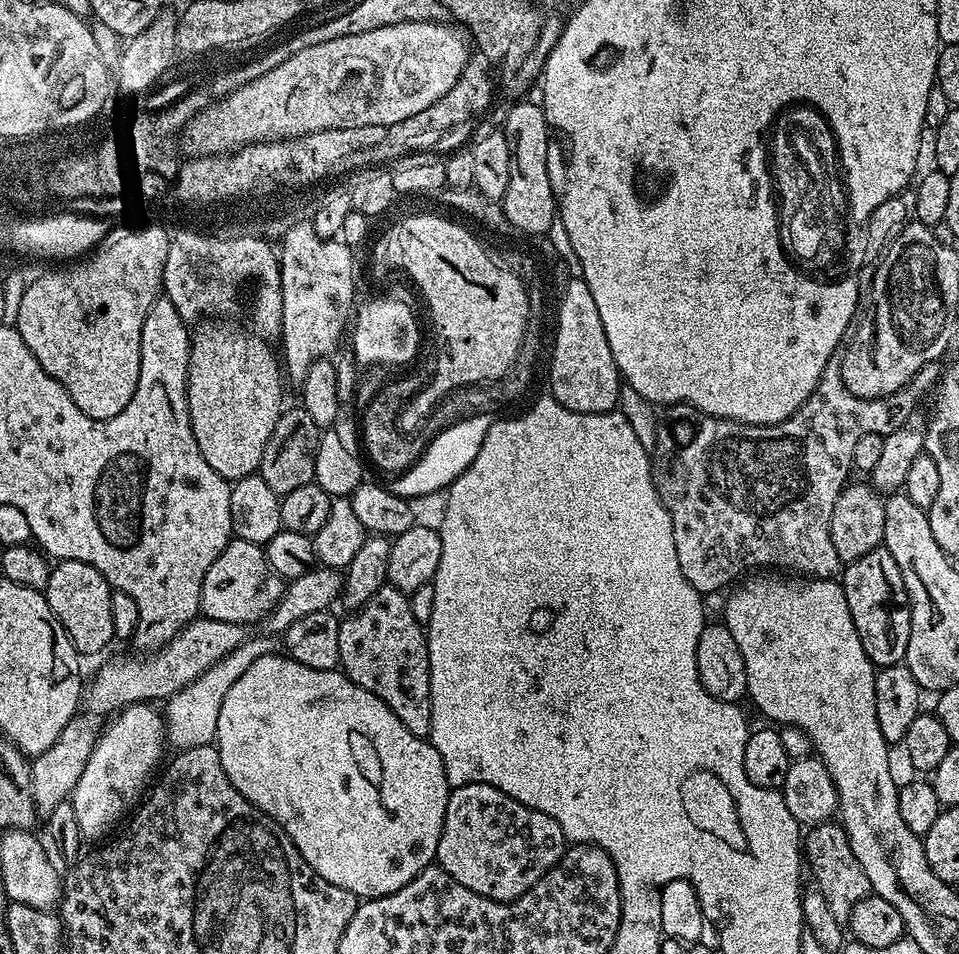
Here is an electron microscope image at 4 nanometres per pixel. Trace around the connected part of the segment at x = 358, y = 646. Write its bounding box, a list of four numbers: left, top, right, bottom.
[338,586,432,737]

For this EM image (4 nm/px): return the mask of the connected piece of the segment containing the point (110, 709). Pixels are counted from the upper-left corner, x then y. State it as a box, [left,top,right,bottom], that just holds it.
[83,616,246,718]

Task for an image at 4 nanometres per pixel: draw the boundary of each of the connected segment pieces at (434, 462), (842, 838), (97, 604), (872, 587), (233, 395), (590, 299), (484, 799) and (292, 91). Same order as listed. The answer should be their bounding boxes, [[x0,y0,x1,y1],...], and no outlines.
[[388,413,491,500],[802,822,872,921],[44,560,114,657],[842,547,912,669],[188,322,282,482],[548,278,622,414],[435,784,566,900],[182,19,470,157]]

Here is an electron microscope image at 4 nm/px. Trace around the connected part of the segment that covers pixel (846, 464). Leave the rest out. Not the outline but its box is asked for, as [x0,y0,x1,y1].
[651,362,928,594]

